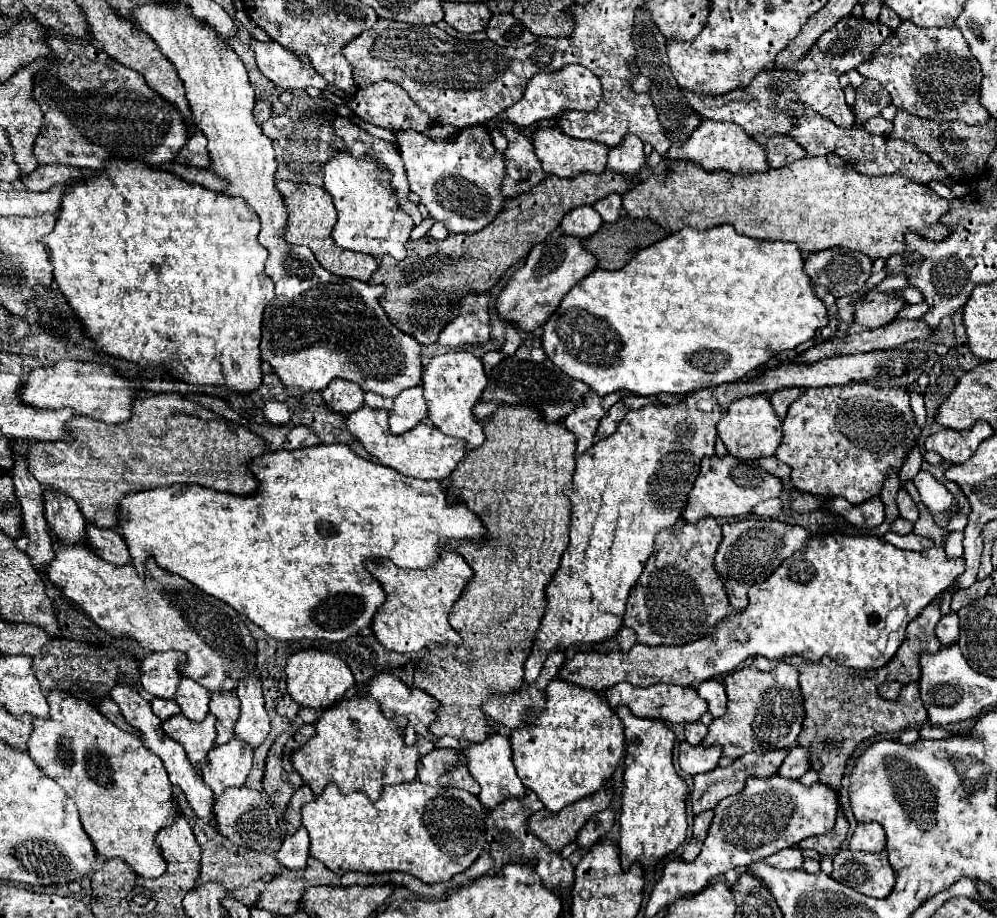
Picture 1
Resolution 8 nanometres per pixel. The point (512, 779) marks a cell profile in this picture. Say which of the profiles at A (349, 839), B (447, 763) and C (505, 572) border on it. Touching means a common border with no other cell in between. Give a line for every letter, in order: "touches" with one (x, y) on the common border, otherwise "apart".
A: touches (481, 804)
B: touches (470, 772)
C: touches (479, 742)

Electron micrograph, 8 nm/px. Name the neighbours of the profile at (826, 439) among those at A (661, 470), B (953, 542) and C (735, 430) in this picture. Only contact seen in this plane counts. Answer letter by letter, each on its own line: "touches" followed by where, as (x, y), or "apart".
A: touches (826, 386)
B: apart
C: touches (781, 437)

